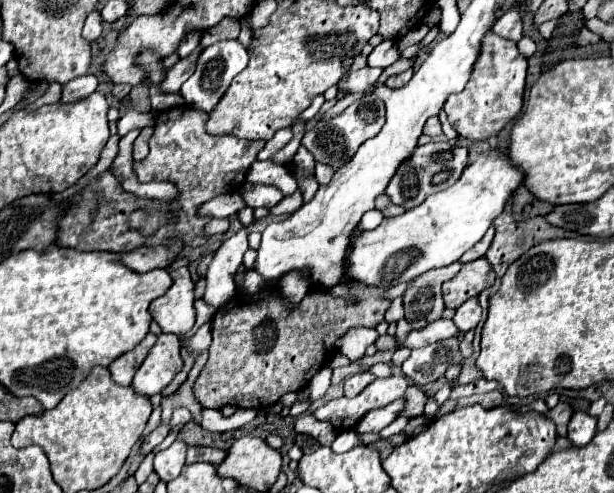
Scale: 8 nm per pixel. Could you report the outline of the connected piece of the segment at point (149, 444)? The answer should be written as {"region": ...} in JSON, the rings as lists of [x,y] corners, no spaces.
{"region":[[[161,423],[149,437],[145,437],[145,441],[143,441],[143,451],[145,453],[151,453],[165,437],[167,437],[167,433],[169,433],[169,423]]]}

